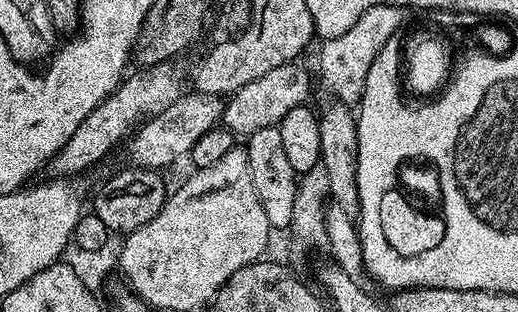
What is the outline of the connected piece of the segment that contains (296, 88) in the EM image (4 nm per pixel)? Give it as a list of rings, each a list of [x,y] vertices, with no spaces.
[[[291,63],[275,67],[268,75],[260,75],[260,79],[252,79],[252,83],[244,83],[244,87],[229,94],[222,106],[221,124],[242,139],[248,139],[256,131],[277,127],[284,115],[288,115],[292,107],[303,104],[310,93],[310,77],[300,66]]]

